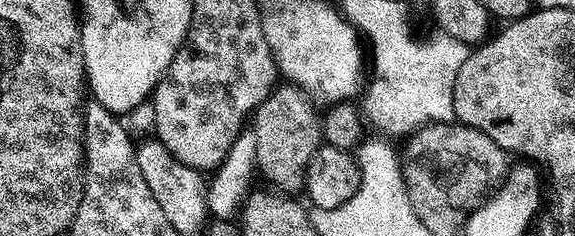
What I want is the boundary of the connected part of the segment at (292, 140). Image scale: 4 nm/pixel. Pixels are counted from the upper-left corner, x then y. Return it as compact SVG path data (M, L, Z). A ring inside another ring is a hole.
M279 84L256 108L253 115L258 169L264 170L283 192L299 192L304 189L303 181L307 175L309 160L323 142L320 115L317 110L315 114L315 106L307 97L308 95L294 84Z

